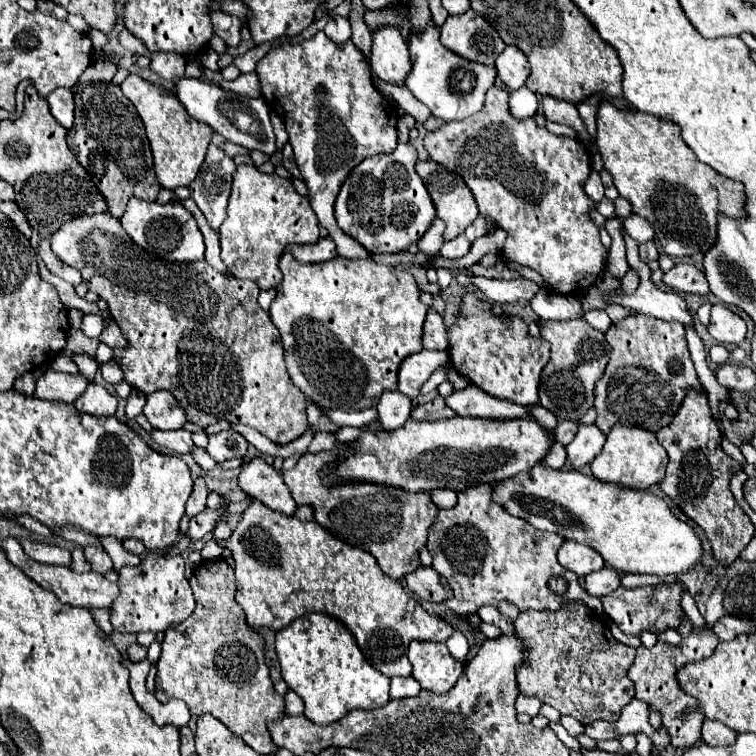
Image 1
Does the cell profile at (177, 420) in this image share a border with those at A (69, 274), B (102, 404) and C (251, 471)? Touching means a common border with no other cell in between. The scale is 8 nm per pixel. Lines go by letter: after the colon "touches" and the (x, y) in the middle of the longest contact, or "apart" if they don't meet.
A: apart
B: apart
C: apart

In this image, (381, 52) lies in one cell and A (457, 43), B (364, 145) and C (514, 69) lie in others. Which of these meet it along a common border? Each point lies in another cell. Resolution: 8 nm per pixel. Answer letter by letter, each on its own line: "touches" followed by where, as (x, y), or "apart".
A: apart
B: touches (370, 66)
C: apart

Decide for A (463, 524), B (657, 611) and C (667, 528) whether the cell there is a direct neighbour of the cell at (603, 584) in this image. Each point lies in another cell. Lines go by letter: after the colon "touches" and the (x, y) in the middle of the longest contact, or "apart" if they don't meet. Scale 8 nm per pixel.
A: touches (589, 593)
B: touches (610, 592)
C: touches (614, 568)

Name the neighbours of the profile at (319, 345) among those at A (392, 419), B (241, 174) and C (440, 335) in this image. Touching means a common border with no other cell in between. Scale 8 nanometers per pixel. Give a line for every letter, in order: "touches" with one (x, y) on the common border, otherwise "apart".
A: touches (382, 393)
B: touches (280, 269)
C: touches (422, 328)

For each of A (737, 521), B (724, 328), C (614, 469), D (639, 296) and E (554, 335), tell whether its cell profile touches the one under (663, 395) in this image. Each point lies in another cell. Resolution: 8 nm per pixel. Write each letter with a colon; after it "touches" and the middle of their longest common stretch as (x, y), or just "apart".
A: touches (678, 407)
B: apart
C: touches (633, 425)
D: touches (660, 318)
E: touches (604, 369)

